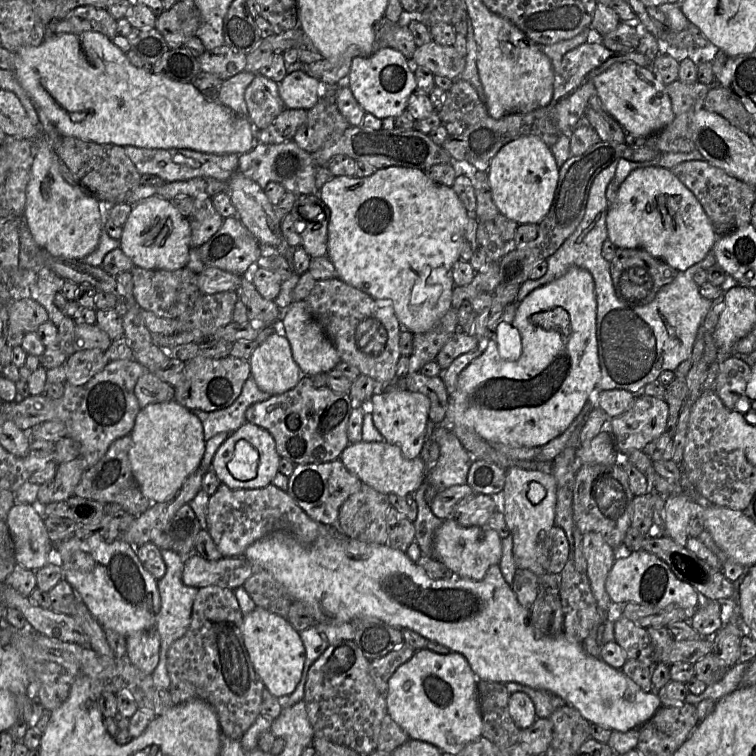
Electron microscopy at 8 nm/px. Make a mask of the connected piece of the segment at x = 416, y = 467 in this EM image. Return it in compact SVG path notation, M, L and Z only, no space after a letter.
M386 441L349 444L339 456L347 470L355 475L363 484L376 491L389 495L411 496L421 486L426 473L426 465L421 458L408 459L401 449Z

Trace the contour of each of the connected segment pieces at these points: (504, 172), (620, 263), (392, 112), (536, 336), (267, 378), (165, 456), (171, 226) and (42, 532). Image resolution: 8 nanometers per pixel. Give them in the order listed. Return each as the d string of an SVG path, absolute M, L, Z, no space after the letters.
M523 136L504 145L487 170L492 198L499 212L517 224L539 224L548 213L559 176L550 146L537 136Z
M618 248L610 262L610 273L618 297L634 306L650 303L658 291L678 275L676 269L640 248Z
M384 47L370 56L354 57L345 84L366 113L380 119L397 117L406 110L410 96L416 91L414 68L401 52Z
M572 267L560 278L533 290L517 304L511 323L521 335L520 357L503 360L497 343L489 340L482 354L460 373L457 386L449 395L445 418L439 426L451 431L455 426L470 427L489 443L510 446L542 447L561 435L579 415L601 378L596 313L595 283L586 269Z
M283 333L272 334L262 342L249 363L257 386L271 396L291 390L305 376L293 359L290 343Z
M174 400L141 408L129 435L132 442L128 456L133 476L152 503L171 500L204 456L206 439L200 419Z
M150 196L133 205L123 225L119 248L135 267L177 270L187 266L191 248L191 228L187 217L173 206L171 200Z
M16 502L9 510L5 523L13 541L14 556L18 565L35 572L51 563L50 552L55 544L48 536L41 508L38 508L35 504L19 504Z

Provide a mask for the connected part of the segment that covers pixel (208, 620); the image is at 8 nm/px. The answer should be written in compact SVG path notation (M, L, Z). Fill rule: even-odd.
M198 588L187 632L168 651L169 693L175 705L193 699L207 701L216 711L222 734L240 741L260 716L265 686L244 645L243 614L232 590Z

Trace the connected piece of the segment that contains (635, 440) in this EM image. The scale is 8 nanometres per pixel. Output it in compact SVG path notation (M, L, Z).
M640 393L631 408L623 415L611 419L611 436L620 455L634 450L643 450L652 440L668 429L669 407L664 399Z

